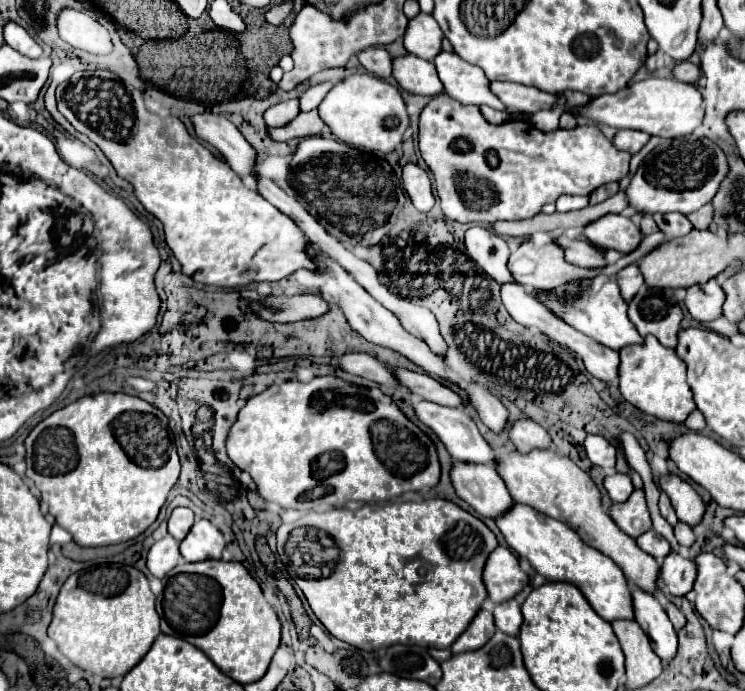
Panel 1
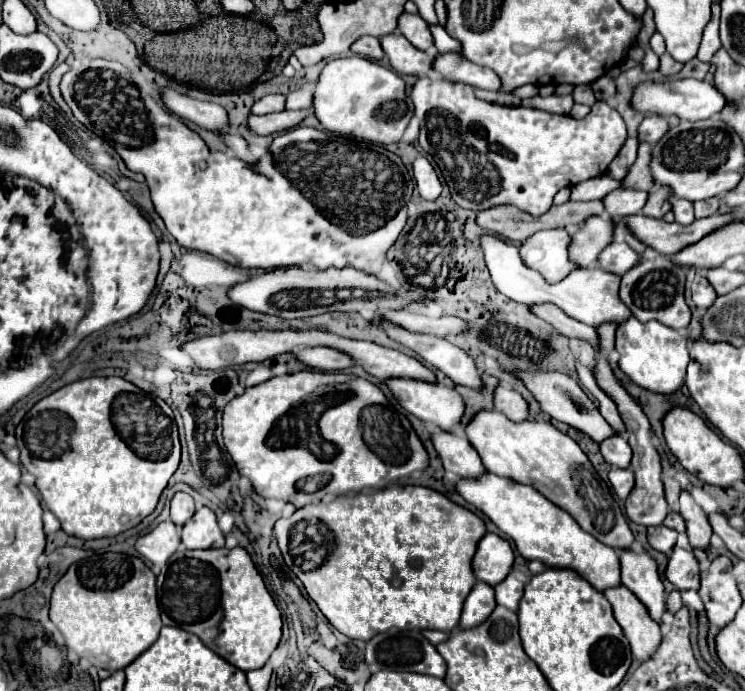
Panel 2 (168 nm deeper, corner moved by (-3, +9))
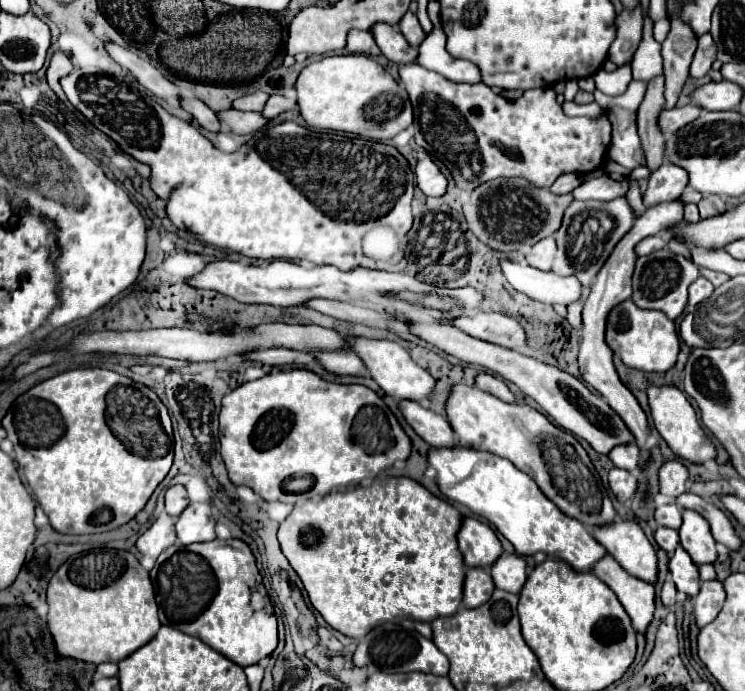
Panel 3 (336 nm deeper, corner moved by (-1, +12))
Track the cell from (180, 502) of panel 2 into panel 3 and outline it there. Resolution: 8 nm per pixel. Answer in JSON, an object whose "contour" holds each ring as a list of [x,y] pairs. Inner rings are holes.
{"contour":[[[177,484],[165,492],[165,512],[169,516],[179,516],[187,508],[187,504],[189,504],[189,498],[187,498],[185,486]]]}

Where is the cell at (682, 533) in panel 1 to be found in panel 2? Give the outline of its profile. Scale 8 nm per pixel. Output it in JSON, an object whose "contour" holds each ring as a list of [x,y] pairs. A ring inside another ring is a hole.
{"contour":[[[669,511],[669,515],[667,515],[667,519],[663,521],[663,525],[665,525],[665,527],[671,527],[671,529],[675,529],[675,531],[679,531],[679,533],[685,533],[685,521],[683,521],[683,517],[681,517],[679,513]]]}

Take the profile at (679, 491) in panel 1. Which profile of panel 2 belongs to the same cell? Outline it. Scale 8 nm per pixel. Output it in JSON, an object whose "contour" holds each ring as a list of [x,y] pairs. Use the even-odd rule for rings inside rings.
{"contour":[[[685,489],[681,491],[681,511],[679,513],[687,523],[689,545],[699,547],[699,549],[707,549],[711,533],[713,533],[711,525],[709,525],[709,519],[705,515],[705,511],[695,503],[691,493],[685,491]]]}

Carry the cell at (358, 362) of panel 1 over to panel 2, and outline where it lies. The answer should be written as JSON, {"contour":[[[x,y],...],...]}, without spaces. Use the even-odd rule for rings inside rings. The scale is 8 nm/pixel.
{"contour":[[[309,347],[297,353],[297,359],[313,369],[325,369],[325,371],[341,371],[355,365],[353,359],[349,359],[349,355],[339,353],[341,351],[333,351],[333,347]]]}

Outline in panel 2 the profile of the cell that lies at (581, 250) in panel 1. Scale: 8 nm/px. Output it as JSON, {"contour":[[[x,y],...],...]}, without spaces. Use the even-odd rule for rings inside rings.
{"contour":[[[615,241],[615,243],[609,243],[609,247],[605,247],[605,251],[597,257],[597,263],[605,271],[625,275],[625,271],[629,271],[633,265],[637,265],[639,259],[641,257],[625,241],[619,241],[619,243]]]}

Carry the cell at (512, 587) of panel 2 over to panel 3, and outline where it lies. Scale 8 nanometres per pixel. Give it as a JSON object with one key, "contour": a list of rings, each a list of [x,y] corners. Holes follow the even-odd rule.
{"contour":[[[501,554],[499,560],[495,560],[495,564],[491,564],[489,568],[493,582],[497,588],[507,590],[517,594],[521,590],[521,586],[525,584],[525,560],[521,556],[515,554]]]}

